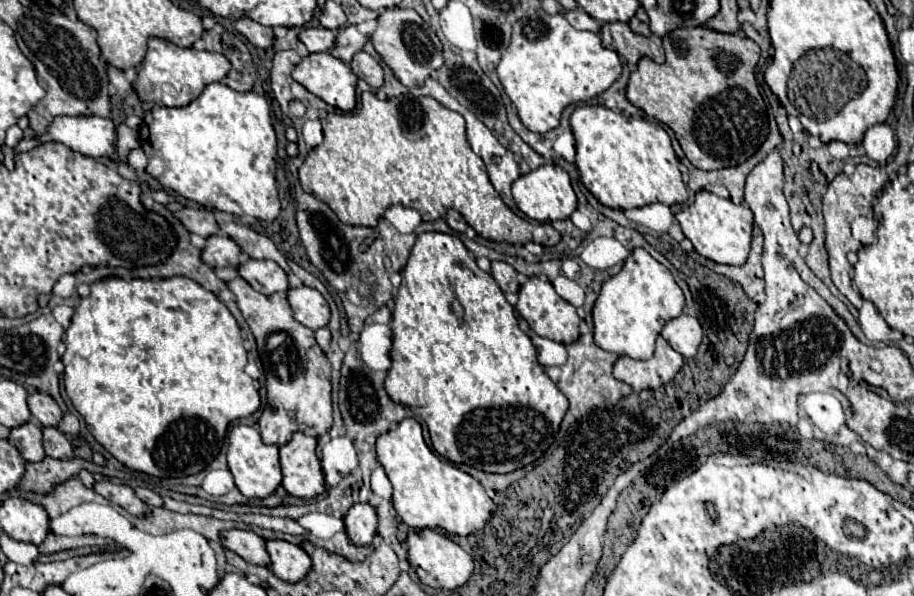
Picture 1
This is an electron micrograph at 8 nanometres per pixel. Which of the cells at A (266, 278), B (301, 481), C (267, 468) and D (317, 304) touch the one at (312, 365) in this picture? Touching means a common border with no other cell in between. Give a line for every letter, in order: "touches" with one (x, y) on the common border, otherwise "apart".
A: touches (258, 290)
B: touches (296, 432)
C: touches (262, 440)
D: touches (293, 315)

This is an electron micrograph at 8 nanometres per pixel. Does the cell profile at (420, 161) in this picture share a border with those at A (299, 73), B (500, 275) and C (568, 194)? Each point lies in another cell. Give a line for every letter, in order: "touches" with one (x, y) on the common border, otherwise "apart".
A: touches (345, 111)
B: apart
C: touches (543, 222)

